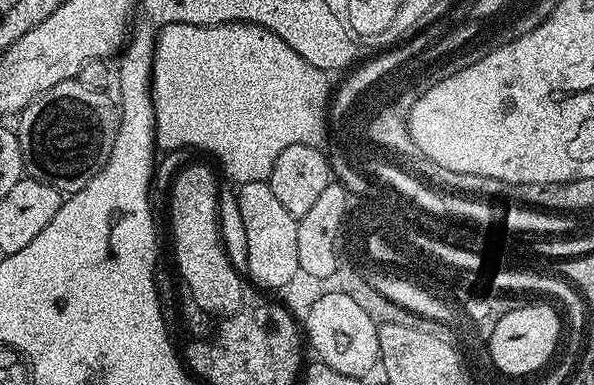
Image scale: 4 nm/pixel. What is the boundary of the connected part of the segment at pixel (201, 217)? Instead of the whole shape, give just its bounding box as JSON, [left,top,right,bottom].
[170,167,244,317]

